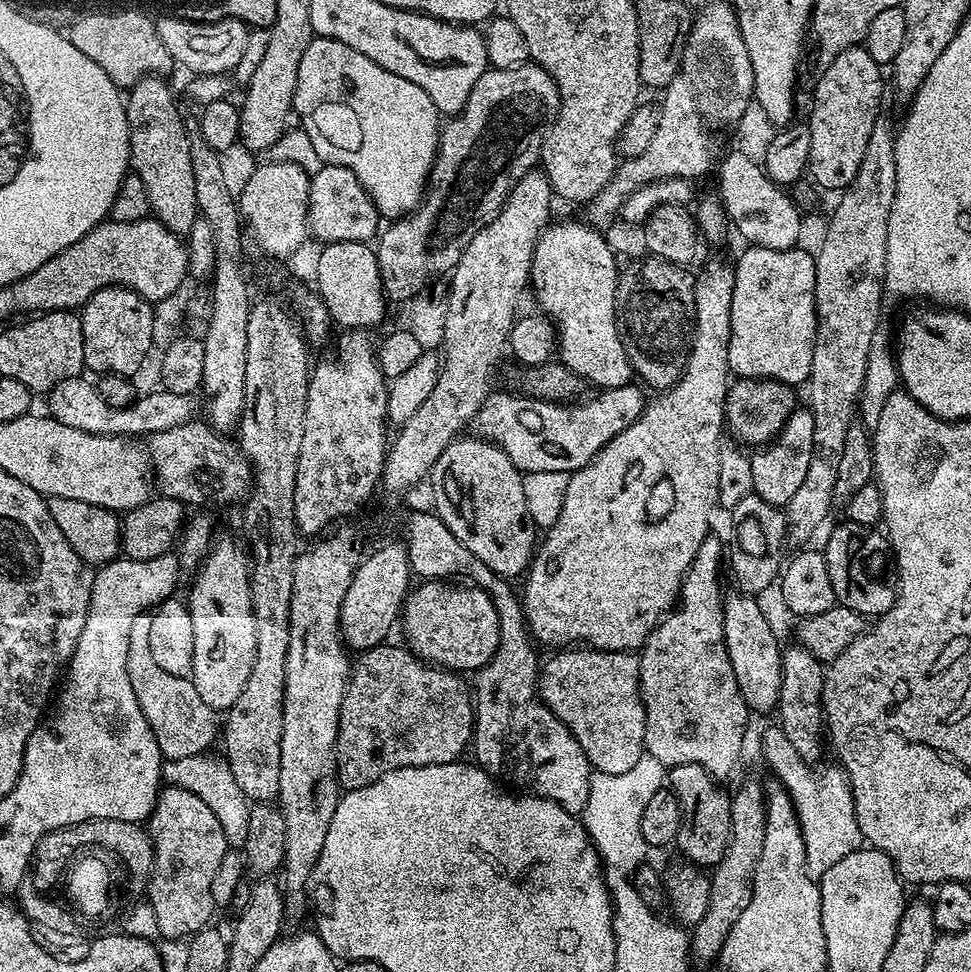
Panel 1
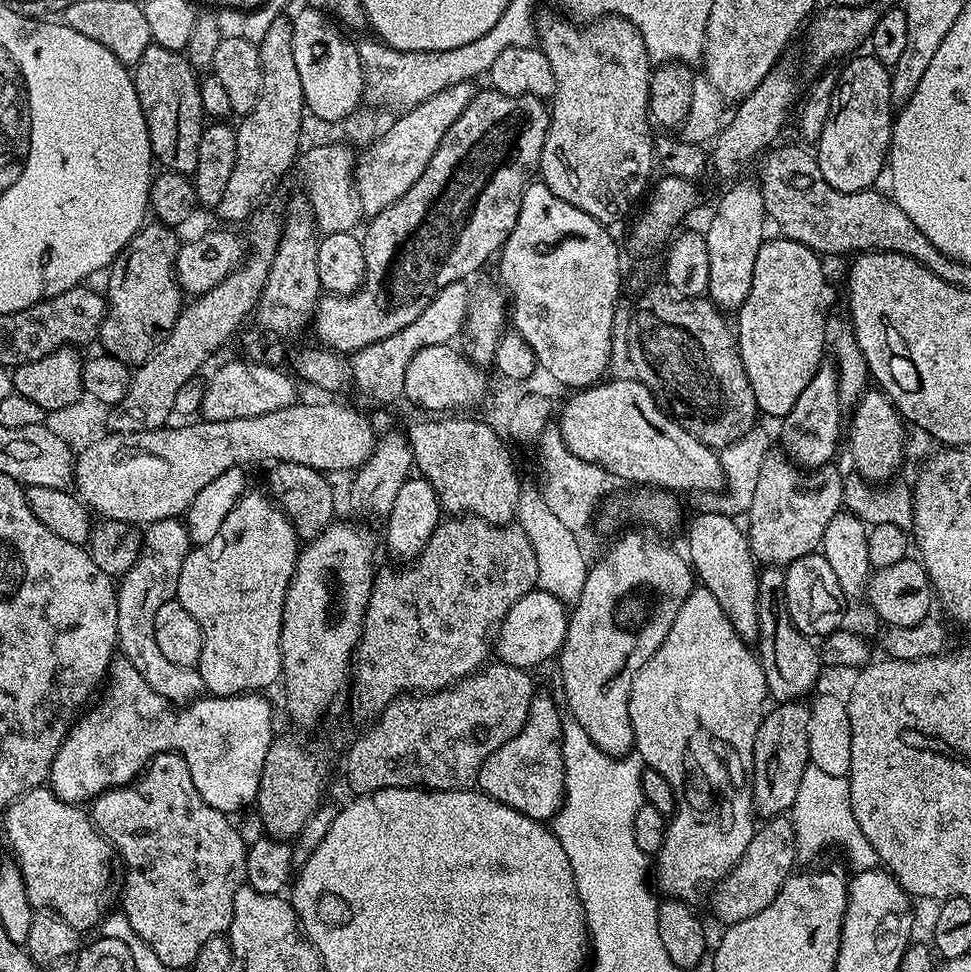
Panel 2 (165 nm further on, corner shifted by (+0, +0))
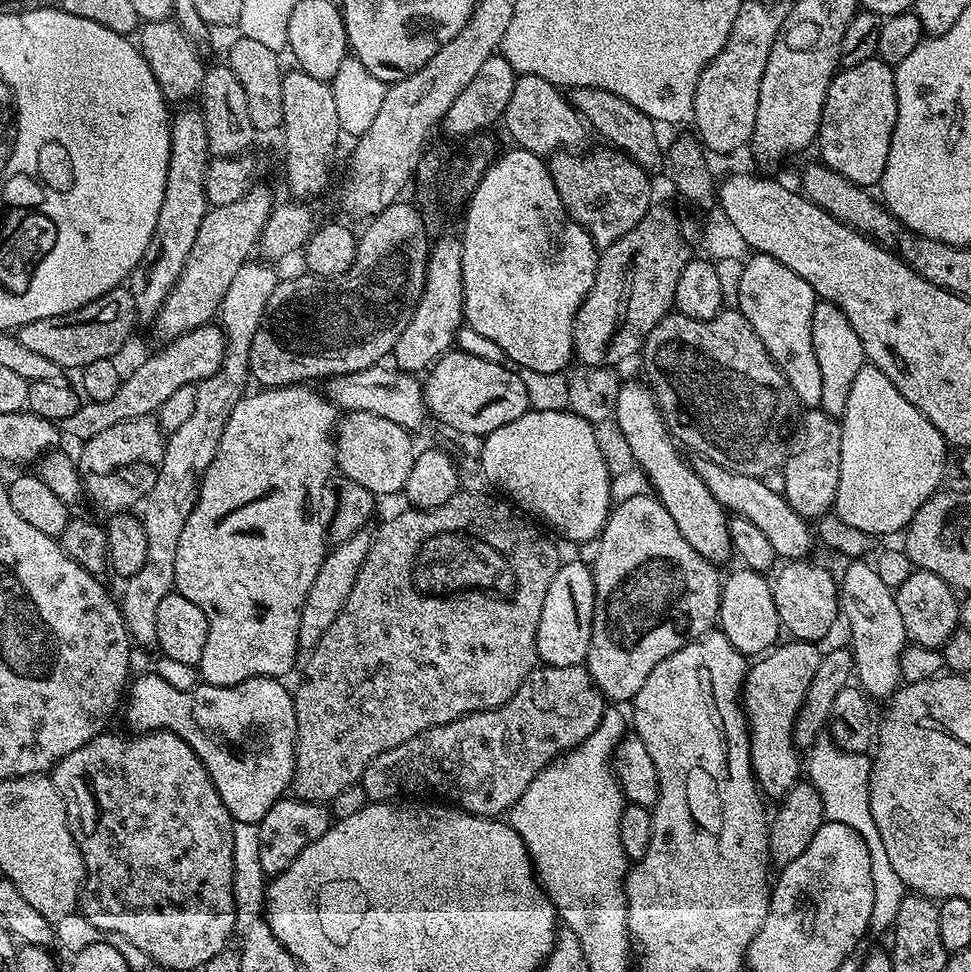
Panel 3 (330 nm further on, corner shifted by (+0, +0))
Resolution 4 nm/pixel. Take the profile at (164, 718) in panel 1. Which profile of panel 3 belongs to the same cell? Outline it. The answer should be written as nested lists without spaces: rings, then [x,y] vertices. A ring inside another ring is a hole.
[[[264,262],[259,263],[243,264],[238,274],[234,274],[234,282],[230,282],[229,288],[226,289],[226,298],[222,298],[218,313],[218,325],[224,332],[224,357],[220,369],[210,374],[210,378],[195,385],[194,410],[191,411],[190,418],[167,437],[158,478],[142,501],[146,560],[142,562],[142,568],[136,574],[123,581],[124,593],[118,596],[118,603],[124,625],[128,627],[129,637],[144,650],[155,645],[158,605],[162,603],[162,598],[166,598],[168,592],[173,591],[176,582],[174,558],[178,538],[182,538],[182,526],[186,526],[186,518],[196,505],[200,478],[218,450],[222,430],[234,406],[246,395],[247,388],[244,387],[250,384],[250,342],[254,342],[254,330],[258,330],[262,322],[266,302],[278,279],[278,273],[272,269],[275,267]]]

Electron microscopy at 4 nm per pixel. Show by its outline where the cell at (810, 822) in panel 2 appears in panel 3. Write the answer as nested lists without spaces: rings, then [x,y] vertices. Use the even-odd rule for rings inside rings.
[[[821,734],[811,746],[811,758],[806,762],[806,776],[822,798],[824,817],[827,821],[842,822],[850,826],[866,842],[870,852],[871,877],[874,885],[874,910],[871,912],[869,931],[875,935],[887,933],[896,923],[898,909],[904,901],[906,889],[887,857],[886,846],[874,824],[870,811],[869,772],[871,759],[865,754],[848,753],[837,749],[831,735]]]

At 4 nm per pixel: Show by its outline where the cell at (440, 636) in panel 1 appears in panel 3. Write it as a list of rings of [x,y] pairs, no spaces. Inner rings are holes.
[[[580,559],[561,563],[558,574],[550,582],[546,602],[536,631],[536,655],[547,667],[565,668],[584,664],[590,650],[594,622],[594,578],[591,567]]]

